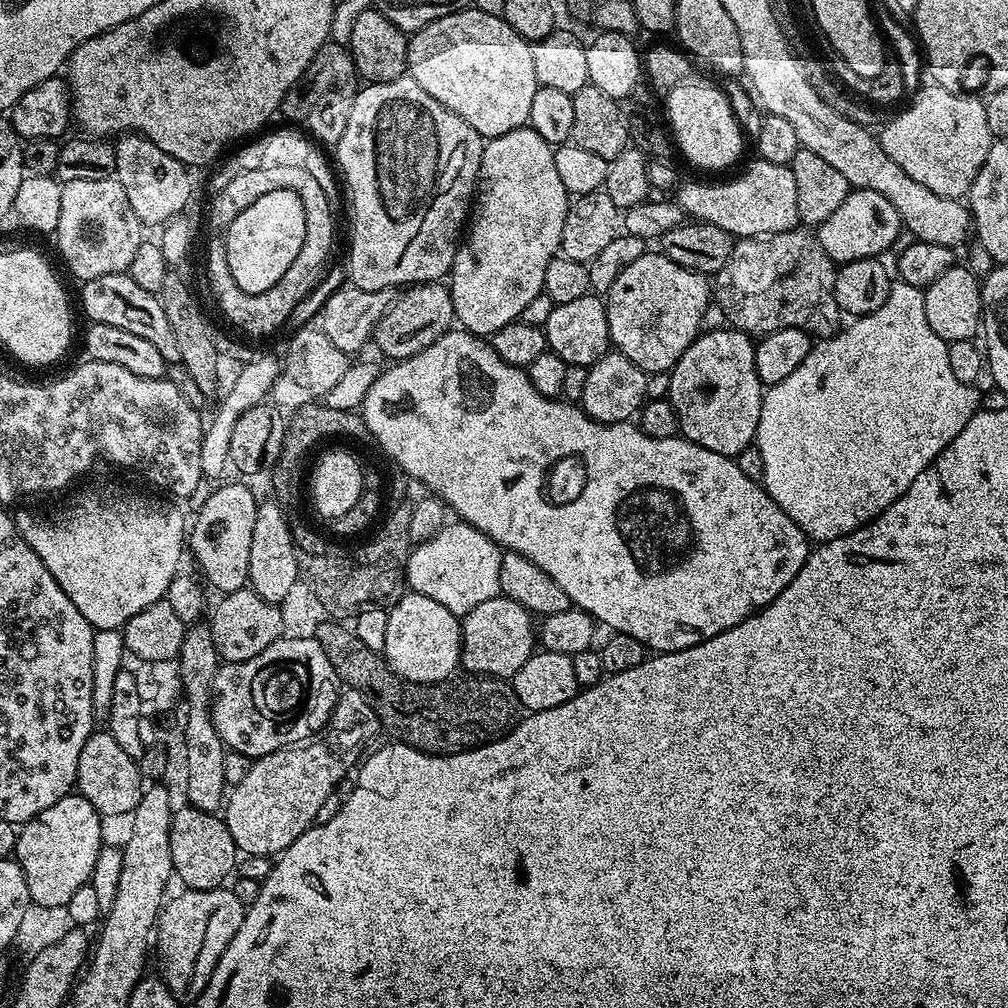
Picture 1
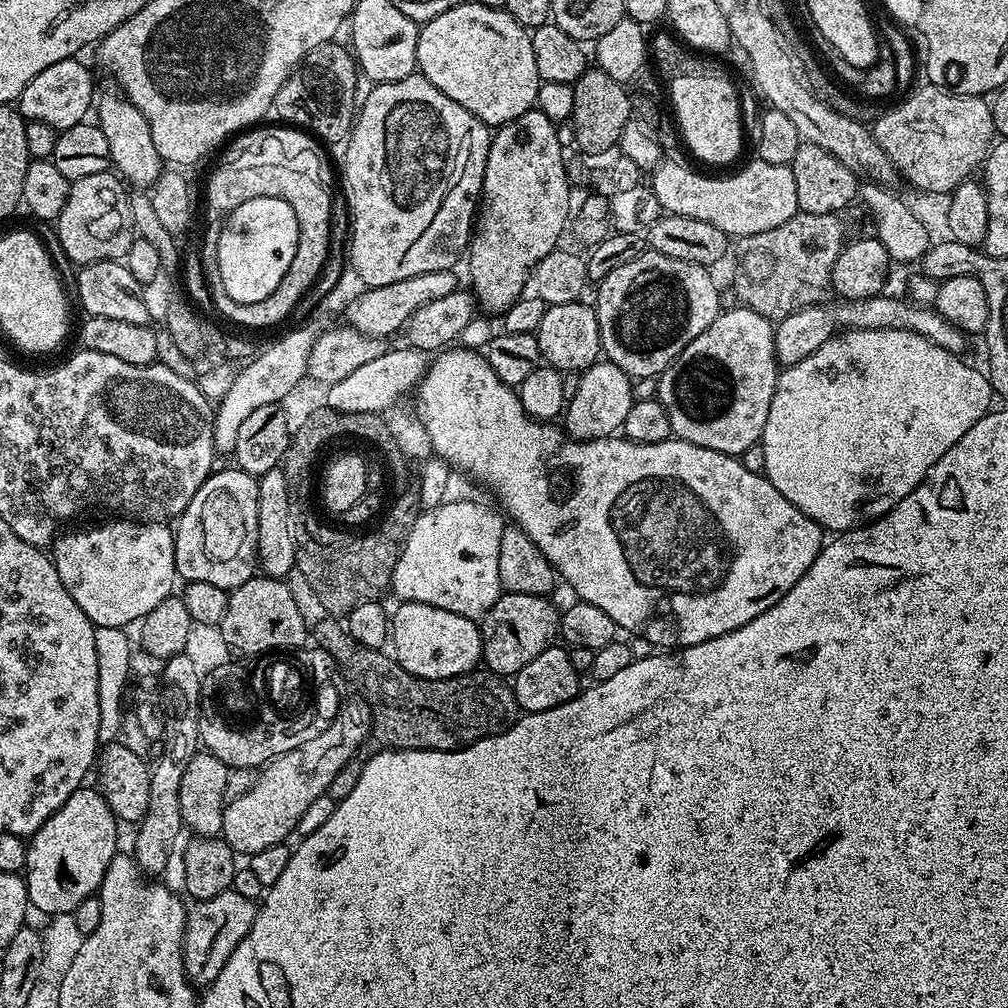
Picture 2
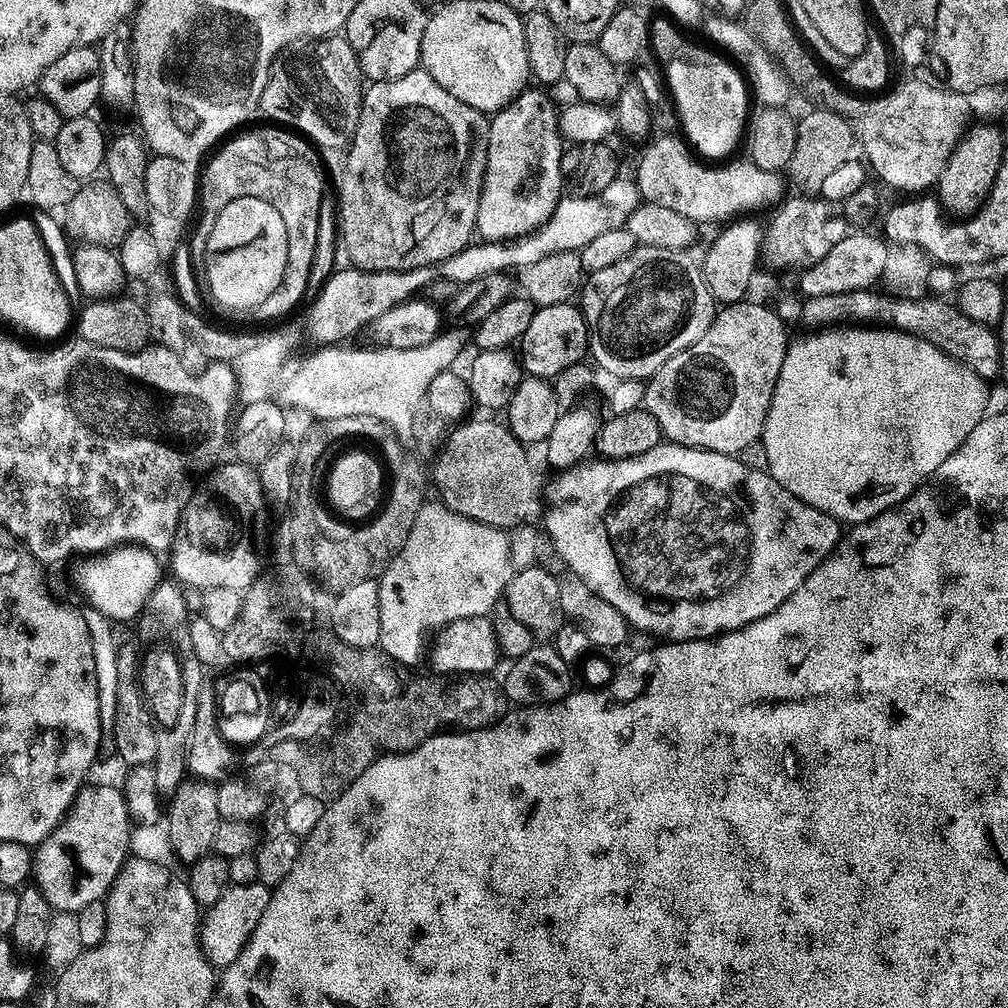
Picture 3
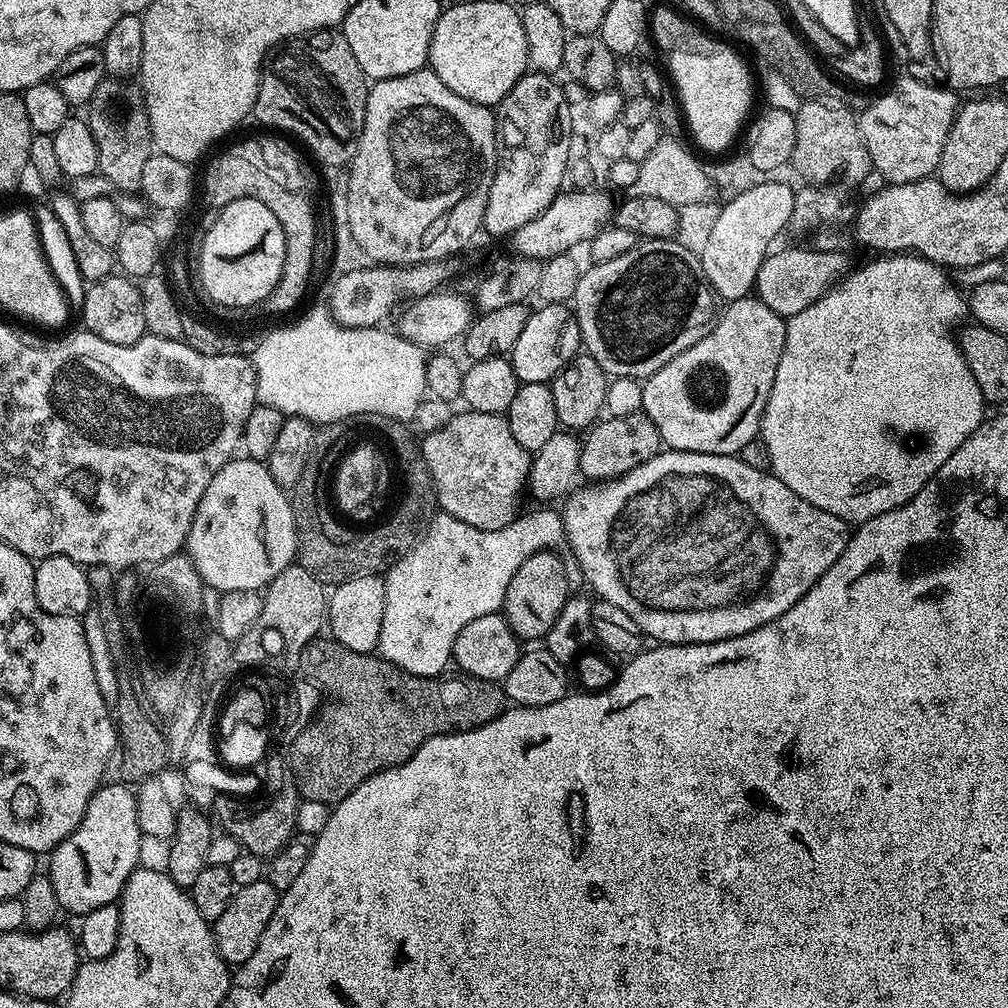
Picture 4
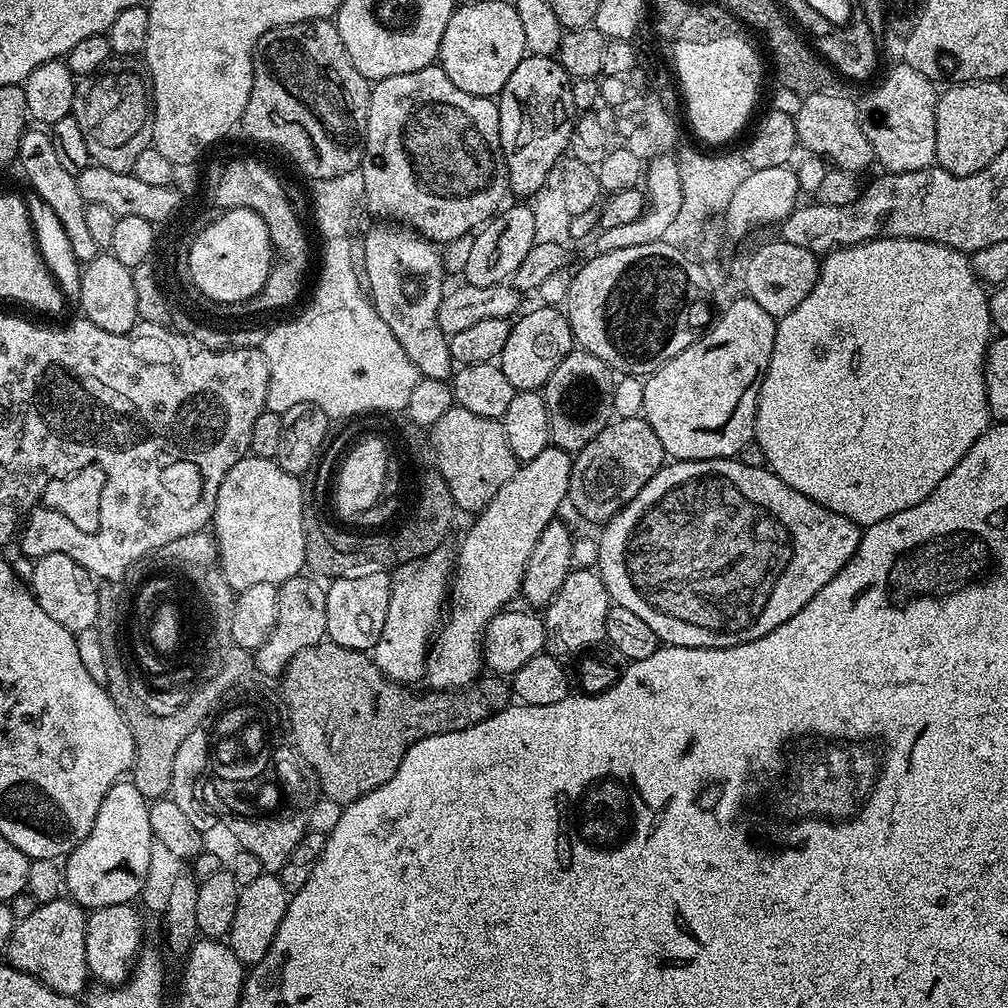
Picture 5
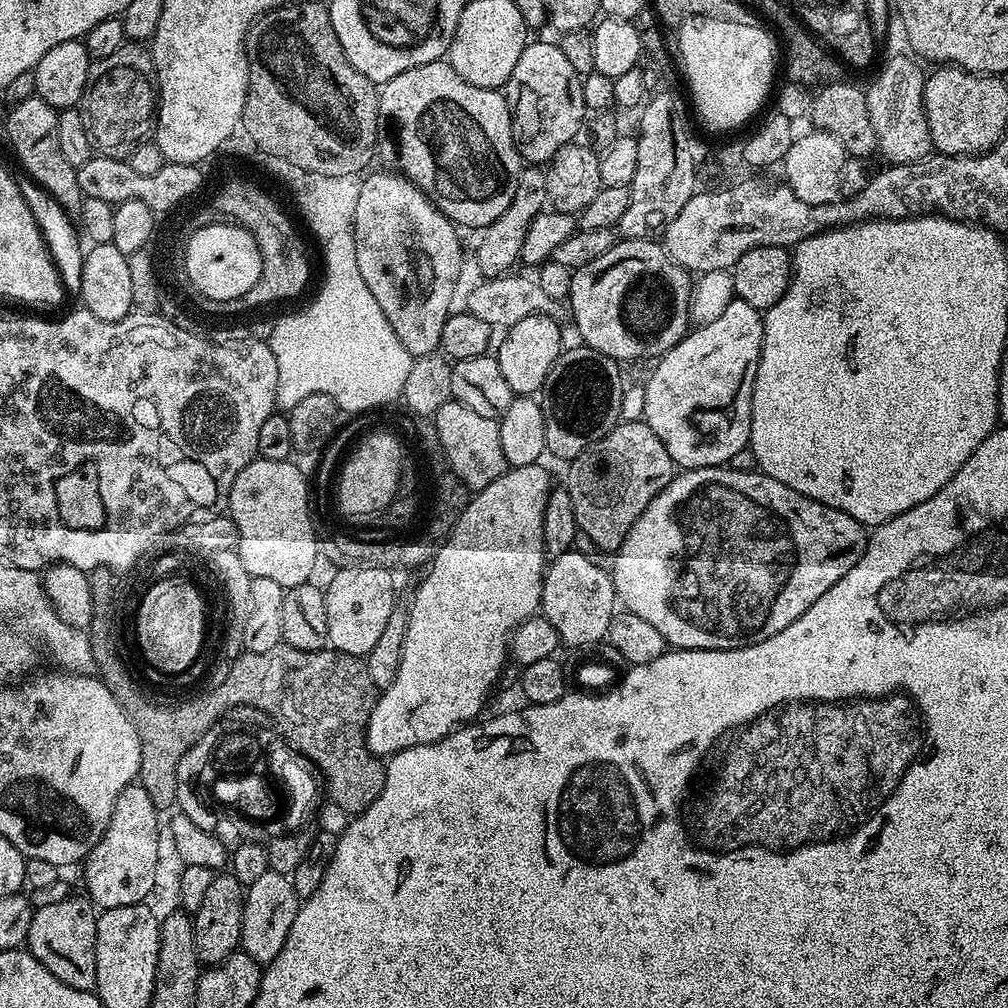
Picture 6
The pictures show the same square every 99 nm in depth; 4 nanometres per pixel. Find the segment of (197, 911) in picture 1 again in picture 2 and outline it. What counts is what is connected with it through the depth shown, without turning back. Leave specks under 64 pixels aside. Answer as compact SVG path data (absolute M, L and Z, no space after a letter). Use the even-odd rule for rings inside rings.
M231 890L209 900L195 901L188 908L184 927L184 969L191 984L203 990L216 981L230 954L234 954L238 942L246 938L257 911L257 901L244 898Z

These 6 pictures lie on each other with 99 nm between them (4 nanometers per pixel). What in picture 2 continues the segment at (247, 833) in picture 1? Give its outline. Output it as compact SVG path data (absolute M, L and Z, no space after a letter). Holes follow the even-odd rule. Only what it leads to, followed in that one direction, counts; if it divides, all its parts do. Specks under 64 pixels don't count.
M352 694L349 700L348 697L341 699L338 714L330 722L330 726L322 730L322 734L310 738L310 742L302 742L302 746L263 765L258 772L260 777L249 788L245 787L239 796L231 797L224 805L222 839L231 846L233 853L244 852L245 857L250 857L258 854L258 850L266 850L266 846L285 843L289 839L287 836L296 832L298 818L302 818L303 811L310 806L310 802L314 802L314 798L325 795L330 782L334 782L336 775L353 763L352 755L363 746L364 739L366 741L369 739L371 731L372 711L370 706L365 702L363 696Z

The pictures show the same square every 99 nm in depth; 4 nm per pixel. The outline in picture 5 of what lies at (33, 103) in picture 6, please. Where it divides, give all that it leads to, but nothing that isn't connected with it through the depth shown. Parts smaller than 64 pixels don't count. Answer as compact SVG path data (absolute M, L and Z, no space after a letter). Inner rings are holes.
M28 126L25 129L21 136L19 164L25 178L28 179L30 186L28 188L38 198L42 198L42 201L54 210L56 217L62 222L78 263L81 266L89 264L95 256L101 255L102 249L98 246L98 242L94 242L86 223L86 204L82 198L82 190L78 190L75 175L70 170L64 169L62 162L58 162L58 153L54 150L51 131L40 126Z

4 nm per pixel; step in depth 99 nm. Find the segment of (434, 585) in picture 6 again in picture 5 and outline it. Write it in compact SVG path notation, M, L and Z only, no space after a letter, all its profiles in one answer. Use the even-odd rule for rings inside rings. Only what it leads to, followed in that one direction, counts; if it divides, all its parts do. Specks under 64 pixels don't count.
M550 446L538 454L538 458L523 461L517 467L514 478L490 498L488 505L475 517L476 520L468 528L468 533L460 540L460 549L454 552L454 579L450 584L450 611L441 623L430 645L426 661L427 687L432 690L445 688L464 688L471 680L477 679L482 672L482 641L484 628L498 613L505 611L512 599L520 596L520 583L526 570L526 562L530 558L530 550L534 550L534 542L538 542L538 534L546 530L551 520L557 519L556 511L568 499L570 474L573 457L561 448Z

